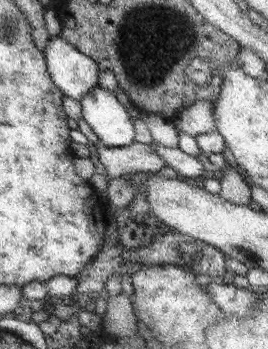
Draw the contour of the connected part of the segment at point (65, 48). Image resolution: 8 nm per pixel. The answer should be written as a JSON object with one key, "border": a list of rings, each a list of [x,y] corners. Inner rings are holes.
{"border":[[[52,36],[43,53],[51,79],[62,90],[64,96],[81,101],[85,94],[98,87],[98,74],[101,70],[98,64],[85,53],[81,53],[74,45],[66,42],[64,38]]]}

